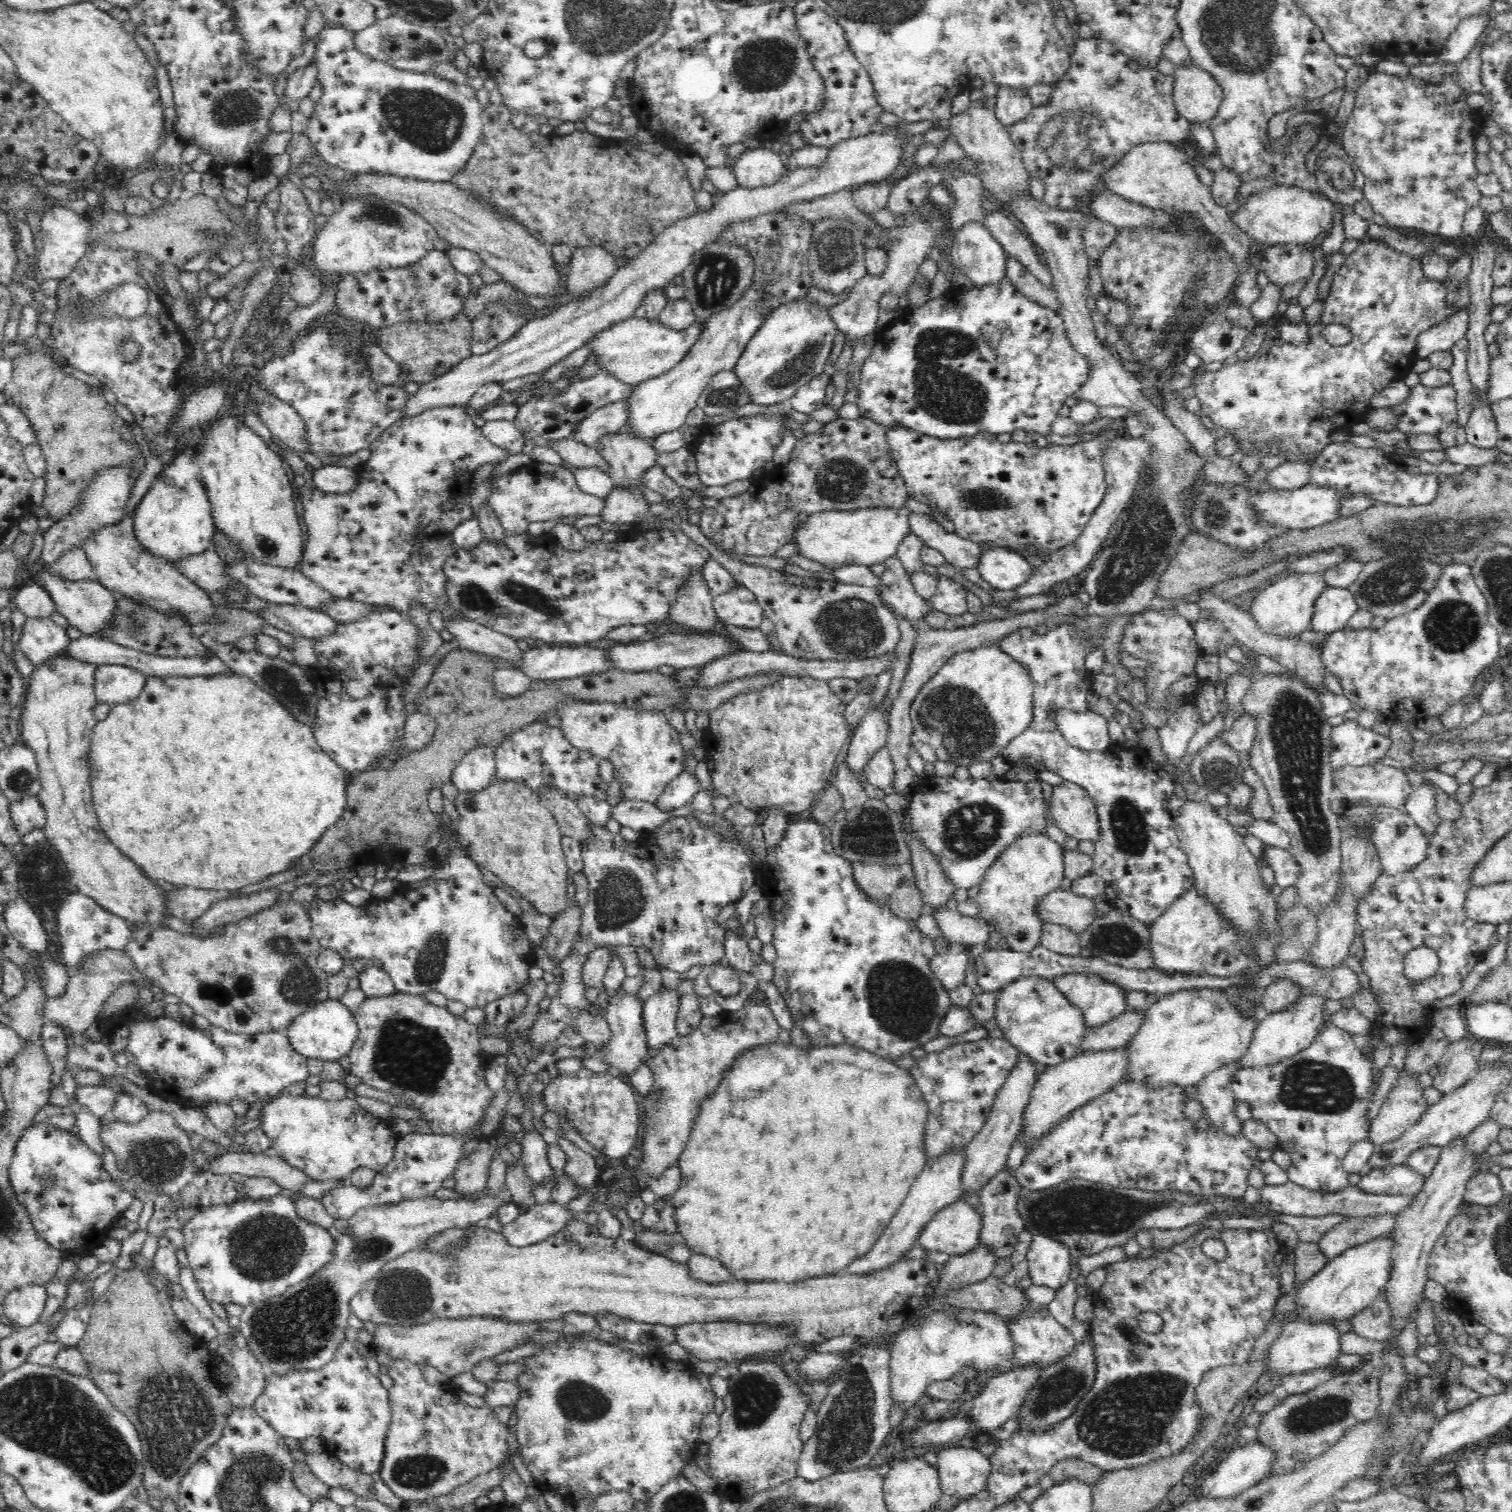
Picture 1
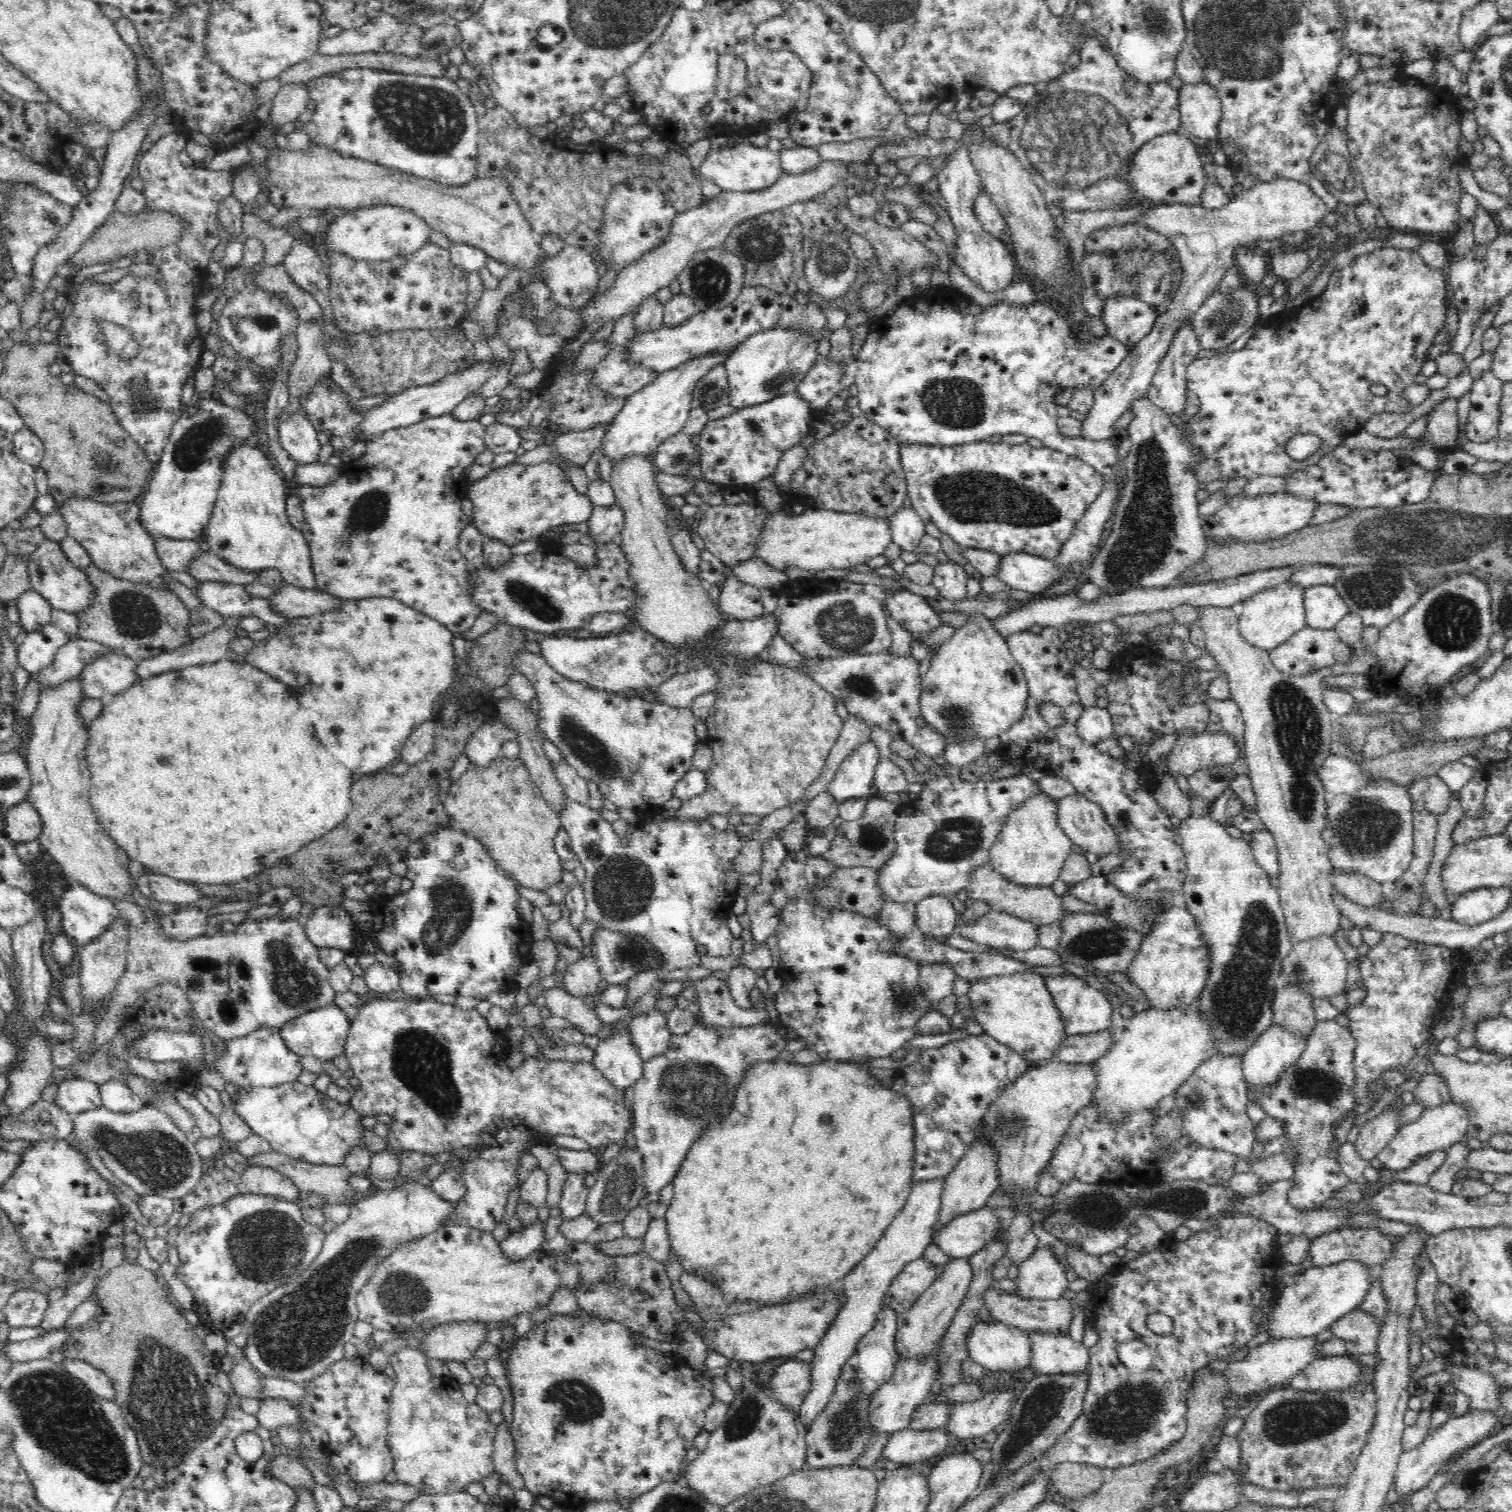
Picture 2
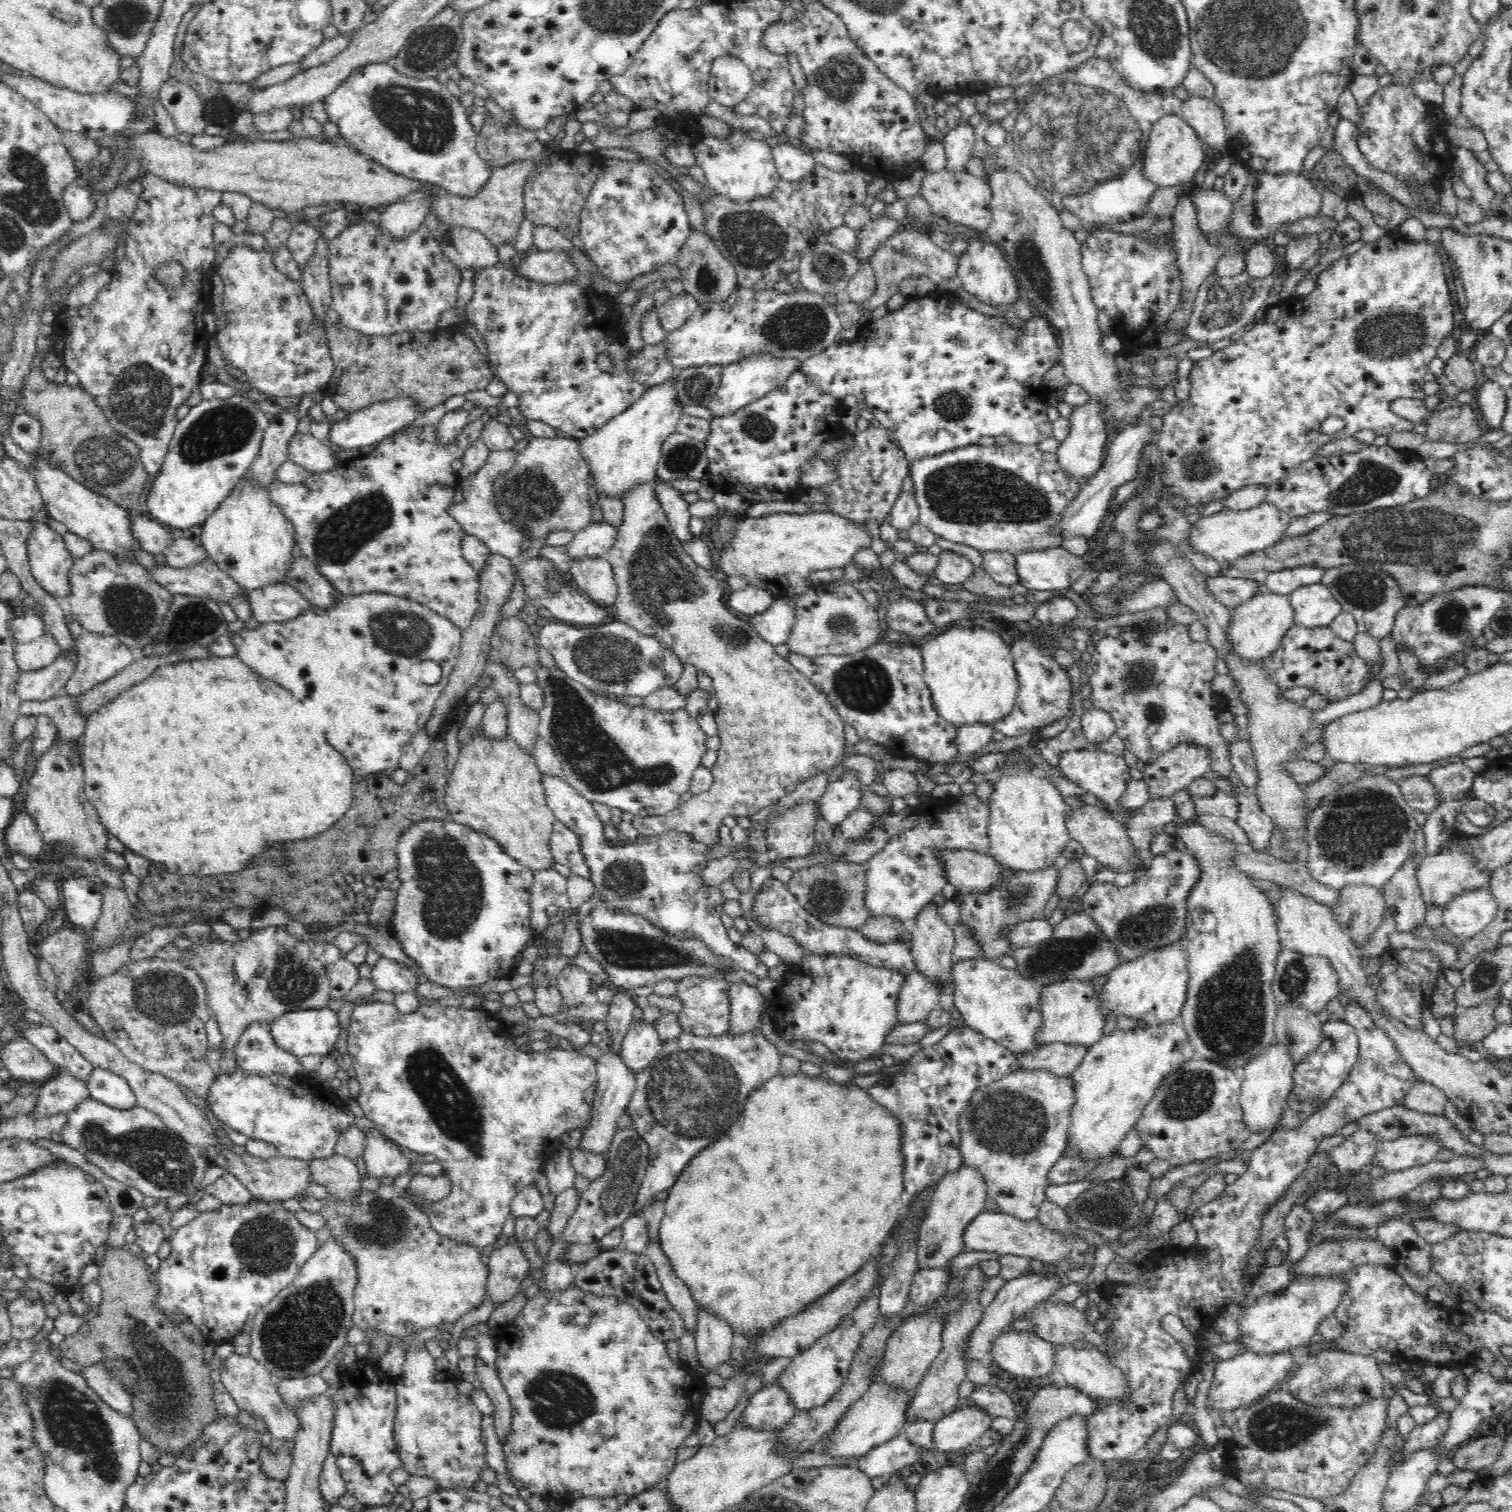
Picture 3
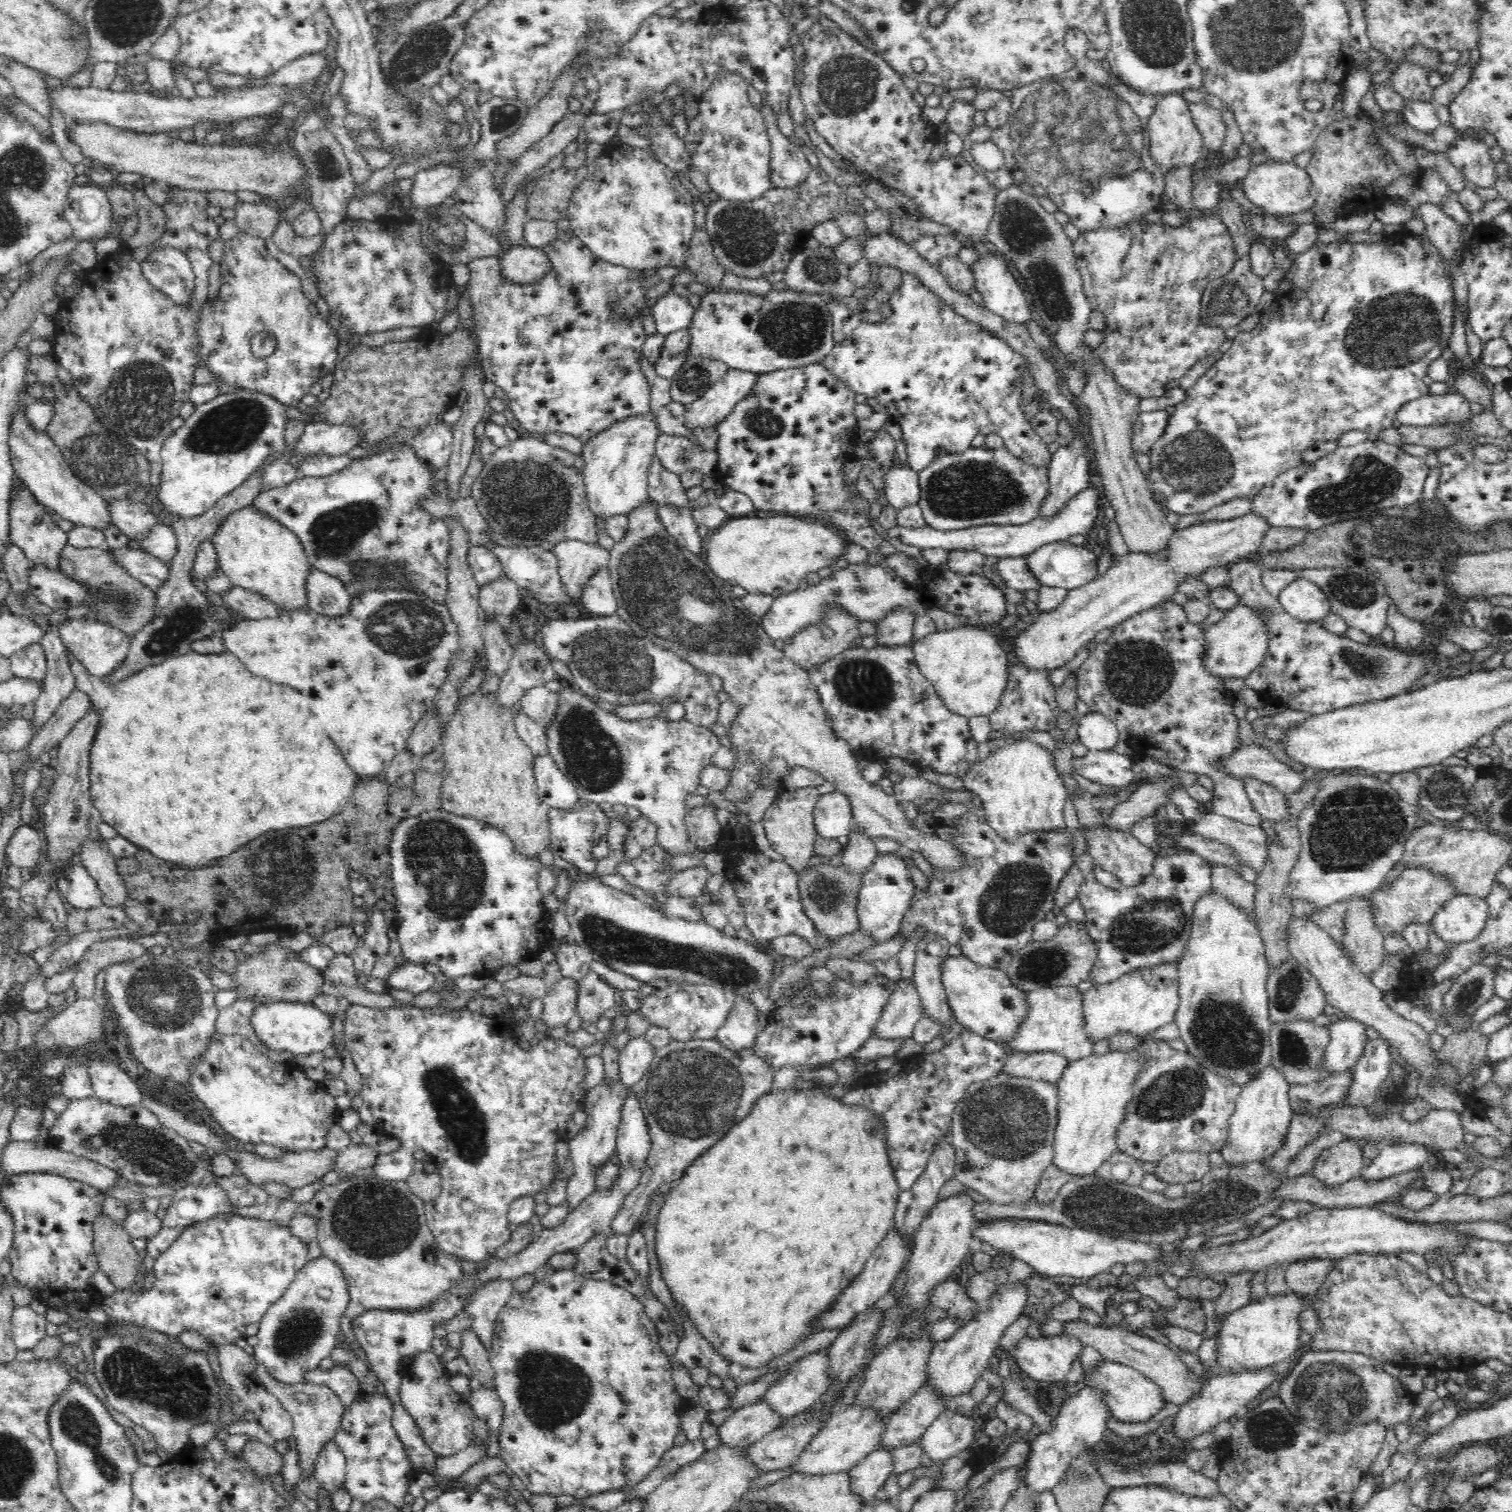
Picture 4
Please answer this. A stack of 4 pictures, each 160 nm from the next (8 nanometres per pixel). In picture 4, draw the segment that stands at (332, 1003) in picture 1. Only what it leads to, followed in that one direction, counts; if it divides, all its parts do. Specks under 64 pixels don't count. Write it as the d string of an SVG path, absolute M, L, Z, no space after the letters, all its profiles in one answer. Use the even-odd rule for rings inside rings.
M269 1002L259 1005L250 1022L258 1040L268 1049L287 1056L322 1052L333 1044L332 1020L311 1003Z

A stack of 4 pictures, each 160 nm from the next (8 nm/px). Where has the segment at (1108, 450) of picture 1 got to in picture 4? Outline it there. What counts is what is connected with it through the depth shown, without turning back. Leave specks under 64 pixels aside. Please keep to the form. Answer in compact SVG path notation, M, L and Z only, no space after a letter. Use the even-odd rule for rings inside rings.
M911 272L902 273L902 284L900 284L900 288L891 295L889 303L893 311L891 317L885 318L884 321L878 322L877 325L874 326L868 325L868 322L864 320L861 321L854 330L850 331L850 334L846 335L846 338L842 339L842 342L835 343L832 352L820 363L828 367L832 373L838 375L839 378L853 388L857 394L872 397L884 406L889 418L888 420L896 422L901 428L901 440L906 443L905 450L907 452L909 467L919 473L921 470L928 468L928 465L932 464L932 462L936 461L940 454L954 455L966 452L966 450L971 447L970 442L972 442L976 434L983 433L987 435L990 432L994 432L1004 440L1003 447L1011 456L1028 466L1048 468L1052 462L1053 454L1050 452L1048 445L1040 439L1040 436L1032 428L1032 425L1030 425L1030 419L1026 418L1024 405L1020 405L1024 386L1024 372L1028 370L1026 359L994 333L982 329L978 324L959 316L952 307L947 306L940 297L932 290L929 290L916 274L911 274Z

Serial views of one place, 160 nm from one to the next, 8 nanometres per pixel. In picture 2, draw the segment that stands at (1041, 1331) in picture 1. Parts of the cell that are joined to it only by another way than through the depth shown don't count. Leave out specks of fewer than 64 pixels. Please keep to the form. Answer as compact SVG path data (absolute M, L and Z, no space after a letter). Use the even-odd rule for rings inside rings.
M1028 1332L1031 1342L1033 1342L1034 1358L1032 1366L1034 1370L1041 1374L1089 1374L1090 1373L1090 1349L1083 1346L1080 1342L1075 1342L1068 1334L1064 1337L1062 1334L1040 1334L1038 1332Z

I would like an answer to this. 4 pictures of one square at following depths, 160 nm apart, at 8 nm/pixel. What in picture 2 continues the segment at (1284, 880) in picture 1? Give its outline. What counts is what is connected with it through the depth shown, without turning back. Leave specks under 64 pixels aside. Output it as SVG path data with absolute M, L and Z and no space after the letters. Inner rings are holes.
M1264 827L1251 832L1252 840L1249 842L1255 862L1269 875L1270 878L1280 876L1280 863L1278 863L1278 849L1273 834Z

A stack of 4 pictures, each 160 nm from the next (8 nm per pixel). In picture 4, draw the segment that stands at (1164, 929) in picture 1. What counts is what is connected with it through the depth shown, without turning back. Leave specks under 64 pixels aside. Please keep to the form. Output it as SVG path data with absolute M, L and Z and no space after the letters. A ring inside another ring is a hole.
M1168 962L1154 968L1134 970L1110 982L1095 984L1081 993L1083 1034L1092 1043L1129 1034L1143 1039L1158 1028L1175 1020L1179 1006L1179 970L1177 962Z

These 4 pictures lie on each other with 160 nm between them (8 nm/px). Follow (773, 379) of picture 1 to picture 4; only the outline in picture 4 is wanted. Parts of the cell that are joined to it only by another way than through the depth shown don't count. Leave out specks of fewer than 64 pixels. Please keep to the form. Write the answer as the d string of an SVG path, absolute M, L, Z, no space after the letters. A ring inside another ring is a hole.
M730 368L720 382L710 386L698 400L684 404L683 413L678 416L682 424L694 430L714 428L730 414L734 405L752 392L758 374Z

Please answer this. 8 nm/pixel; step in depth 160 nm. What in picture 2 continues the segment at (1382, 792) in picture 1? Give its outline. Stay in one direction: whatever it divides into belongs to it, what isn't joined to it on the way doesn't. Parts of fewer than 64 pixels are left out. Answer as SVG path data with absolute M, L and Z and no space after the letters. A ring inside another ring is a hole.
M1334 754L1328 756L1323 766L1320 766L1318 780L1321 781L1325 791L1334 796L1354 794L1362 786L1368 786L1370 781L1374 781L1360 773L1356 762Z

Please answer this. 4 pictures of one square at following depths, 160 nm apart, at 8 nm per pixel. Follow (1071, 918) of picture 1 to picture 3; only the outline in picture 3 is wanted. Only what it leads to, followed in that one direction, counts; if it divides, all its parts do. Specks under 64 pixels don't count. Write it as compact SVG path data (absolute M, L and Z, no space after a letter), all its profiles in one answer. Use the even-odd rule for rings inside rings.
M942 847L935 857L942 865L947 884L956 886L962 893L987 891L999 881L999 864L984 853Z

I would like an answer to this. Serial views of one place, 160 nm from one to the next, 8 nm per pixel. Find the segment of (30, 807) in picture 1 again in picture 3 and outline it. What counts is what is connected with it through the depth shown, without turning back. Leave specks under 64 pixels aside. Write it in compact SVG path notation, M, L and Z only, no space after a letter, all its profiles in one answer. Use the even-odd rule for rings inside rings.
M26 812L14 813L2 839L8 851L18 852L31 861L38 860L47 848L36 821Z

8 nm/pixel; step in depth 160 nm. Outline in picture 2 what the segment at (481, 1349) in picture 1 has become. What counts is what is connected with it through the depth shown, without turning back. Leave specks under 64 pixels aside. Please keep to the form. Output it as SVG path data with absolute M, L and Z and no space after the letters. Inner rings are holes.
M480 1322L442 1324L426 1332L420 1348L429 1354L430 1359L465 1363L474 1357L476 1348L487 1341L488 1331Z

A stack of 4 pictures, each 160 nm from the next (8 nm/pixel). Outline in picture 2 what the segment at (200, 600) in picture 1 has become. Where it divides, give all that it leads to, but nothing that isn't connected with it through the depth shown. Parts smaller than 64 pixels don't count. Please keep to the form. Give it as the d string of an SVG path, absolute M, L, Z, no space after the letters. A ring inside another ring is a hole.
M70 495L55 507L66 523L67 536L77 540L90 554L92 563L100 569L130 581L148 581L156 587L166 587L163 580L170 577L155 553L150 533L141 522L140 505L135 502L107 503L82 495Z

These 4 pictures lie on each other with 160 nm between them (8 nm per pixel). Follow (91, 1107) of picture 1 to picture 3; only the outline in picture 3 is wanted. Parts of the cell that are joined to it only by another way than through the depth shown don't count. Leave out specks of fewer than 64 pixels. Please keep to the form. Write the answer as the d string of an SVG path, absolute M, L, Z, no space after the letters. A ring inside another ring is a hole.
M61 1070L54 1078L49 1079L44 1086L40 1087L36 1105L29 1116L33 1120L40 1120L40 1118L48 1118L59 1112L69 1113L86 1097L90 1097L87 1085Z

